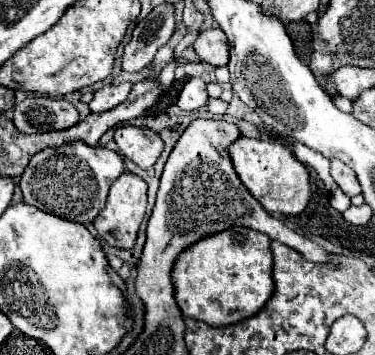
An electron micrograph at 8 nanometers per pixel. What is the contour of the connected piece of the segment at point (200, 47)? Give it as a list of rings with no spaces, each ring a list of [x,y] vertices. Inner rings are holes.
[[[217,27],[201,31],[193,47],[195,47],[195,53],[199,55],[199,59],[213,65],[213,67],[225,67],[229,61],[227,37]]]

